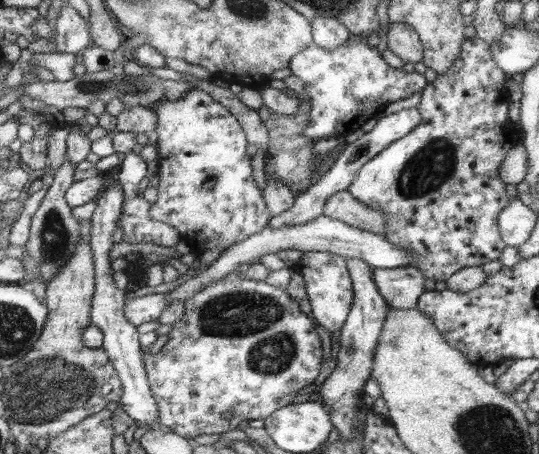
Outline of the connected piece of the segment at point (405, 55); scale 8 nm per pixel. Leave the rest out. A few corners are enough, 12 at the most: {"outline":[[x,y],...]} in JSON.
{"outline":[[390,23],[387,48],[404,63],[421,62],[424,45],[416,29]]}

